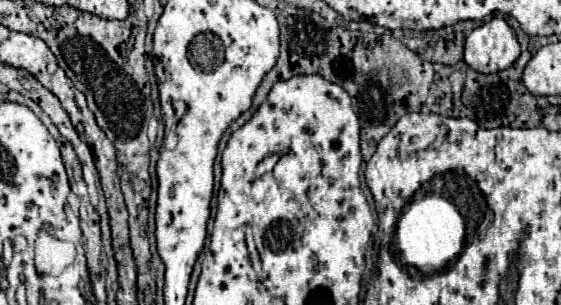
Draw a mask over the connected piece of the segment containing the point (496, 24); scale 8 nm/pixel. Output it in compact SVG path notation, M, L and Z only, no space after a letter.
M492 19L466 37L464 61L478 73L508 69L520 55L518 39L504 19Z

